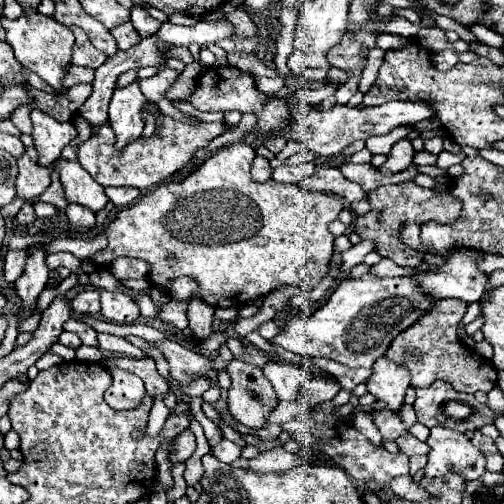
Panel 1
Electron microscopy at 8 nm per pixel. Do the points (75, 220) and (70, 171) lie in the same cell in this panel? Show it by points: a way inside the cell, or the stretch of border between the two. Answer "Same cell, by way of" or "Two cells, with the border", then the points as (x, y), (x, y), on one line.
Two cells, with the border (70, 203), (80, 204), (81, 206), (88, 208), (91, 212), (94, 212), (96, 214)

